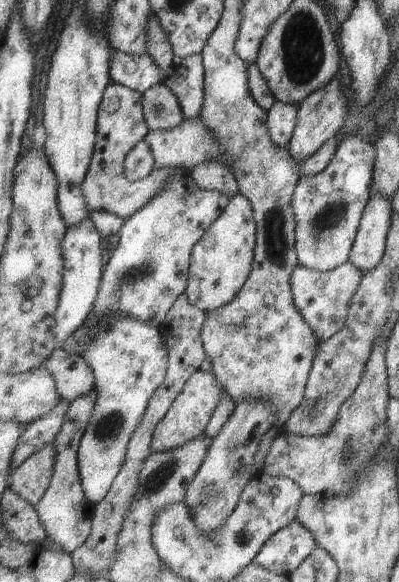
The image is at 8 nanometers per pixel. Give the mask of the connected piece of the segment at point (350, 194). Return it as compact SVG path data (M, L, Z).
M349 134L337 146L332 162L324 172L313 177L301 178L295 188L293 207L295 208L295 228L299 264L309 269L331 271L350 261L355 238L359 232L361 218L375 191L372 187L375 180L375 164L378 157L375 145L369 144L360 134Z

